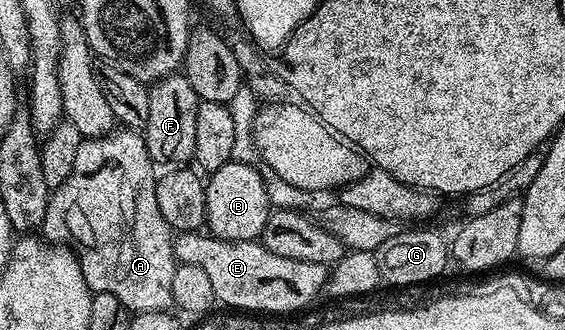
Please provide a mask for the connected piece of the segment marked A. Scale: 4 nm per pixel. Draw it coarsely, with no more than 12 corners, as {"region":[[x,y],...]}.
{"region":[[143,133],[85,138],[51,191],[93,294],[172,306],[174,231]]}

